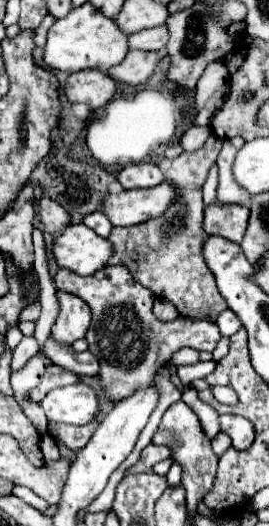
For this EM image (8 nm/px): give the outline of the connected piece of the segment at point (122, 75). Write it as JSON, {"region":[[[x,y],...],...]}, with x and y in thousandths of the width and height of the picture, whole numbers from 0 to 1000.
{"region":[[[483,97],[454,120],[439,120],[431,127],[409,127],[394,135],[394,143],[439,158],[468,158],[468,162],[528,162],[558,150],[572,127],[587,120],[587,105],[580,101],[550,101],[550,97]]]}

